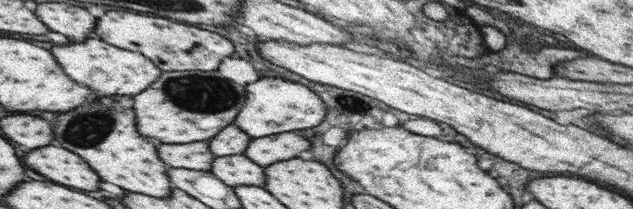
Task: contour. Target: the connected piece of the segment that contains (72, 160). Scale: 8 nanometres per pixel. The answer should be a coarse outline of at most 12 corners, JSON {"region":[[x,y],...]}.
{"region":[[58,146],[32,150],[34,172],[78,190],[98,190],[98,174]]}

